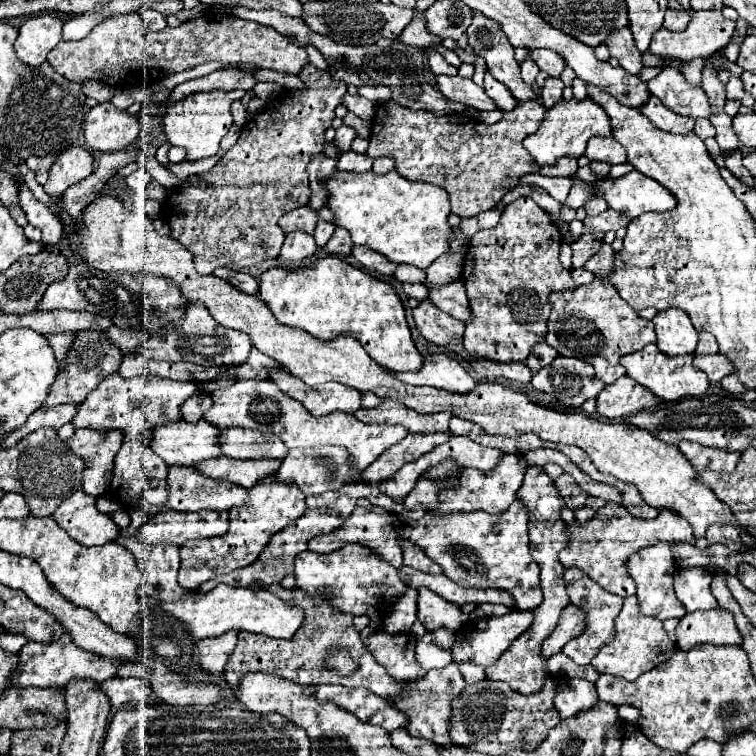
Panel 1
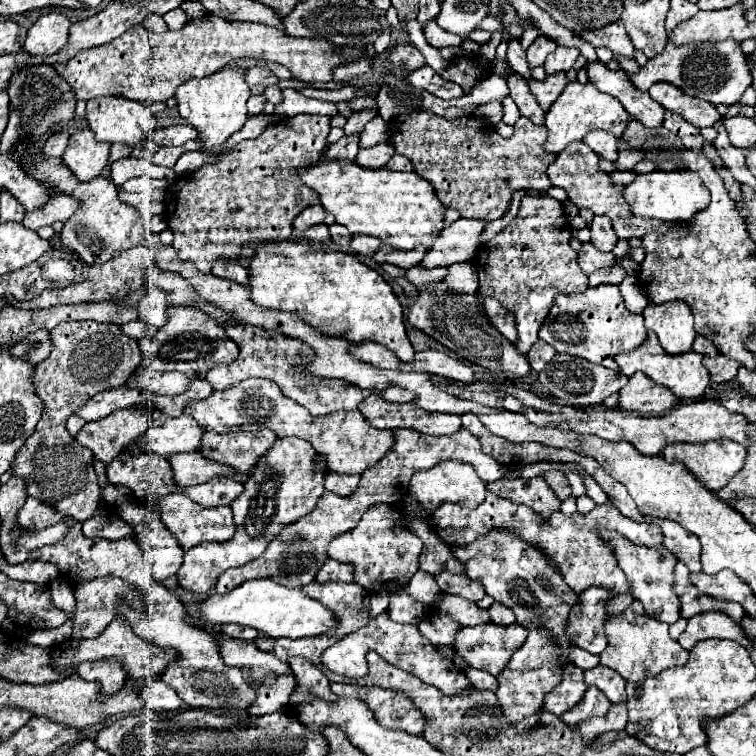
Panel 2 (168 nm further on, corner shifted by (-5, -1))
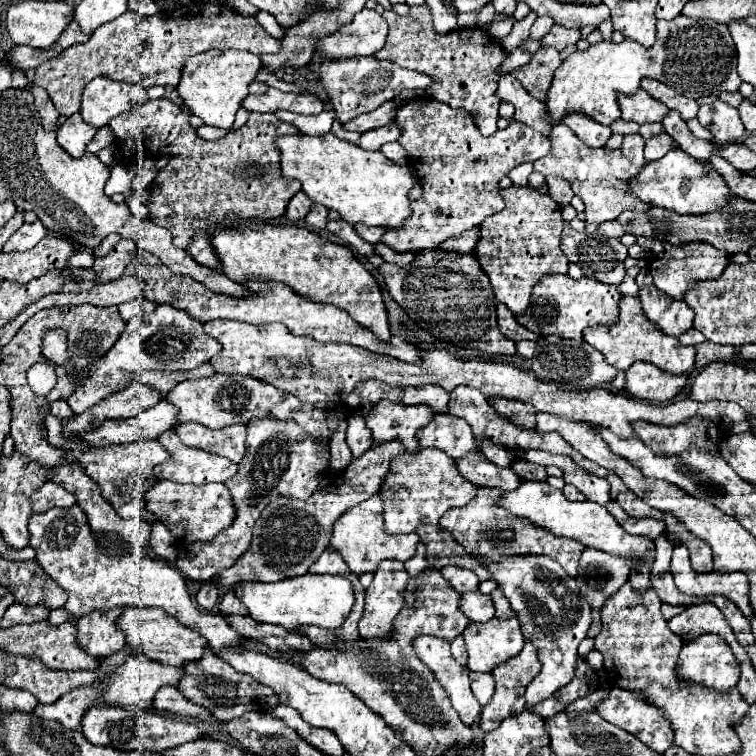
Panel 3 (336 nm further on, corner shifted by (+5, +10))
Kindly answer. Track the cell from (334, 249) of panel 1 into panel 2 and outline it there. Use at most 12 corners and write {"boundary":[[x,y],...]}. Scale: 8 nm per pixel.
{"boundary":[[358,234],[350,248],[354,254],[374,256],[382,248],[378,238]]}

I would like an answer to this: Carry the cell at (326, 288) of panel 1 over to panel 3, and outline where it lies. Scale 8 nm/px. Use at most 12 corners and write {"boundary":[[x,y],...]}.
{"boundary":[[304,227],[216,231],[222,273],[286,283],[392,337],[346,245]]}

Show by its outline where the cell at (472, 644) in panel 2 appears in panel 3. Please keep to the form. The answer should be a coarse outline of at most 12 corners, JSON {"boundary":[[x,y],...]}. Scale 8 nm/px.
{"boundary":[[516,617],[470,623],[468,669],[488,673],[520,653]]}

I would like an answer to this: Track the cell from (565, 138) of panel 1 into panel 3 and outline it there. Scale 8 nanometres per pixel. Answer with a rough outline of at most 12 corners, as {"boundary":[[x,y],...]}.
{"boundary":[[658,21],[648,49],[602,41],[556,69],[552,125],[620,119],[642,77],[690,99],[738,91],[726,25]]}

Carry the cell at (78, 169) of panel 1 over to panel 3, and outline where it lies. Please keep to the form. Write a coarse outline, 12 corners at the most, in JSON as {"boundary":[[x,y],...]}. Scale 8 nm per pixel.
{"boundary":[[80,113],[58,129],[60,147],[82,157],[96,129]]}

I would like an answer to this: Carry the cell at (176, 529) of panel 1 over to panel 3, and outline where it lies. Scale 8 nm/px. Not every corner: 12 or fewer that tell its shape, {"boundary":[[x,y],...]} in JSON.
{"boundary":[[158,481],[148,511],[184,545],[214,539],[236,517],[222,483]]}

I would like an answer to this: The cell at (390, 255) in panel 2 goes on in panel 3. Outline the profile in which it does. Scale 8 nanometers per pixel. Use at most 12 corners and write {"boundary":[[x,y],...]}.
{"boundary":[[432,97],[400,105],[398,143],[424,189],[382,235],[434,249],[504,207],[500,179],[550,153],[512,119],[482,137]]}

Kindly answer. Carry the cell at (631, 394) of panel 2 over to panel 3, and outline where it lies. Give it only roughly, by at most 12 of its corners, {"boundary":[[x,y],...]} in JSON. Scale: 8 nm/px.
{"boundary":[[636,361],[626,371],[626,393],[642,401],[670,401],[686,385]]}

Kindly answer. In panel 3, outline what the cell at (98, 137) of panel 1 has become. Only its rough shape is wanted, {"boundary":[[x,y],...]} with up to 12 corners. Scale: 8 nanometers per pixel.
{"boundary":[[108,77],[82,91],[82,117],[104,127],[146,103],[142,85]]}

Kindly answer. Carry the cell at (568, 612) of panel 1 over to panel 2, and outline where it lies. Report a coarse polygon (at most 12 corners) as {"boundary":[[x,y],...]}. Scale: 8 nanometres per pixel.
{"boundary":[[592,586],[570,620],[570,640],[602,654],[608,646],[606,602],[616,594]]}

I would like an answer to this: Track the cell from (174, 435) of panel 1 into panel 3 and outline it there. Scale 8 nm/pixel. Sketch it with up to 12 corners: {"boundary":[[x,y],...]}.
{"boundary":[[166,399],[80,437],[92,447],[158,439],[176,427]]}

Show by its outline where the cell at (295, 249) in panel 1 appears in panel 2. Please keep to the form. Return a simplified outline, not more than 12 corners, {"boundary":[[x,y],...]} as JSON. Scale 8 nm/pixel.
{"boundary":[[326,224],[308,228],[308,240],[316,242],[330,240]]}

